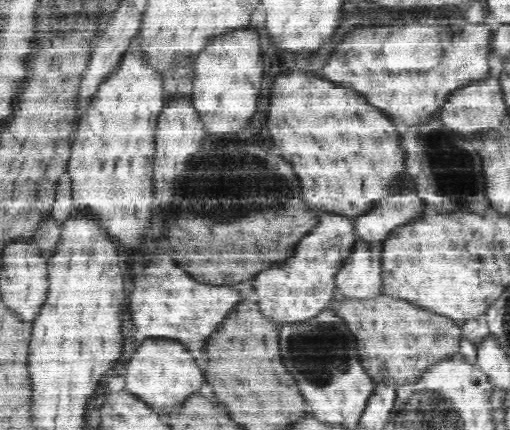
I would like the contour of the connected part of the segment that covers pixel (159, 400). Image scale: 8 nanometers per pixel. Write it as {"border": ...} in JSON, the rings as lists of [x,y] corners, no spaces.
{"border":[[[146,340],[140,346],[140,350],[130,366],[126,388],[136,390],[132,394],[136,394],[138,398],[148,402],[152,408],[156,408],[156,412],[162,414],[162,412],[174,412],[174,406],[182,404],[192,394],[200,392],[204,382],[206,382],[204,372],[198,368],[196,360],[190,356],[190,352],[186,350],[184,344],[164,342],[164,340]]]}

